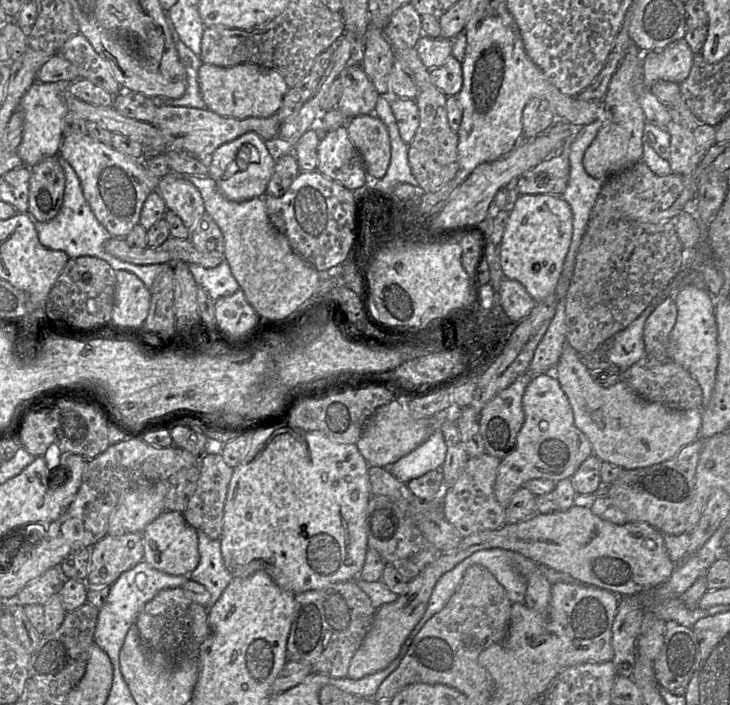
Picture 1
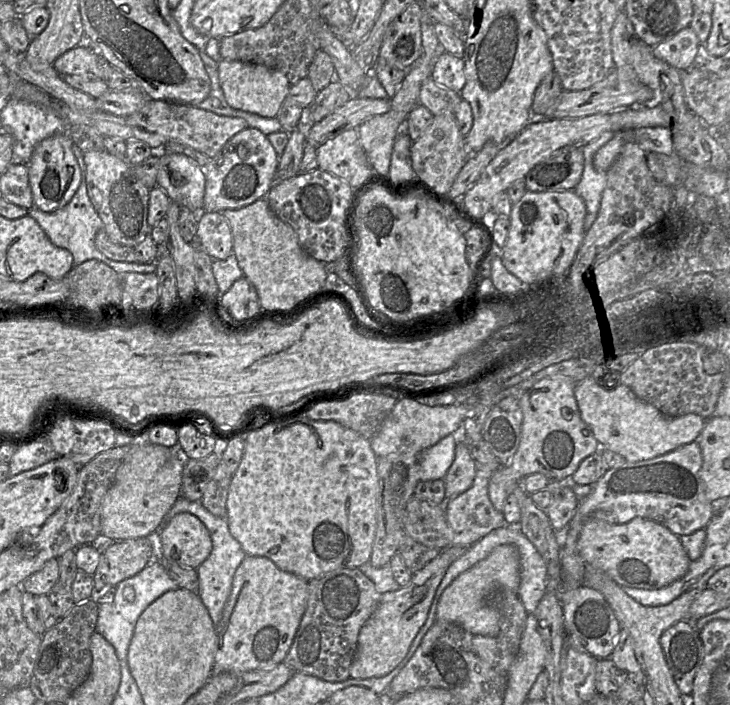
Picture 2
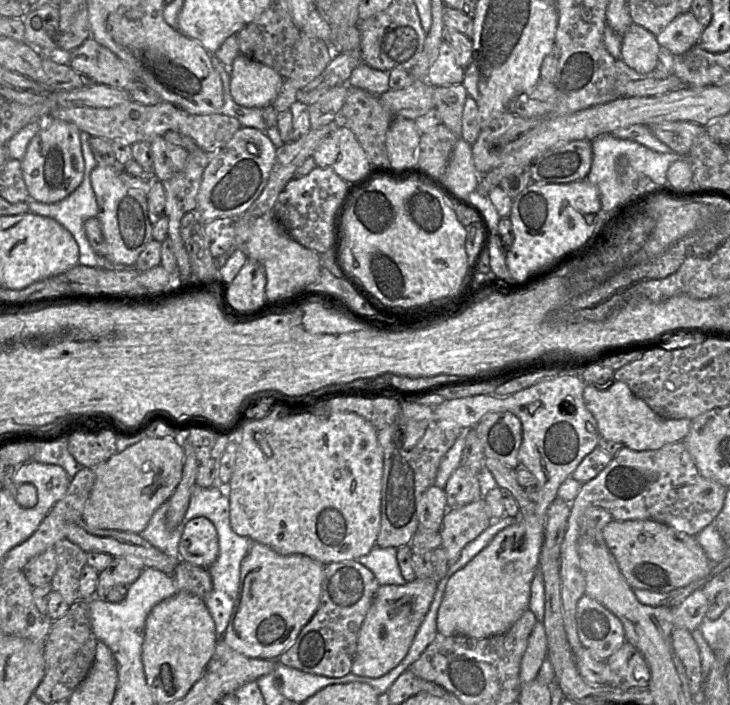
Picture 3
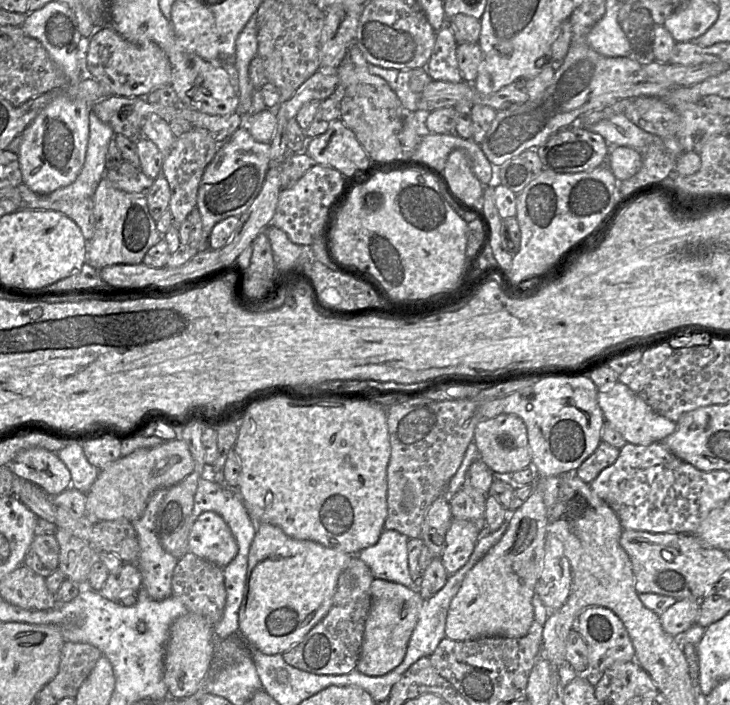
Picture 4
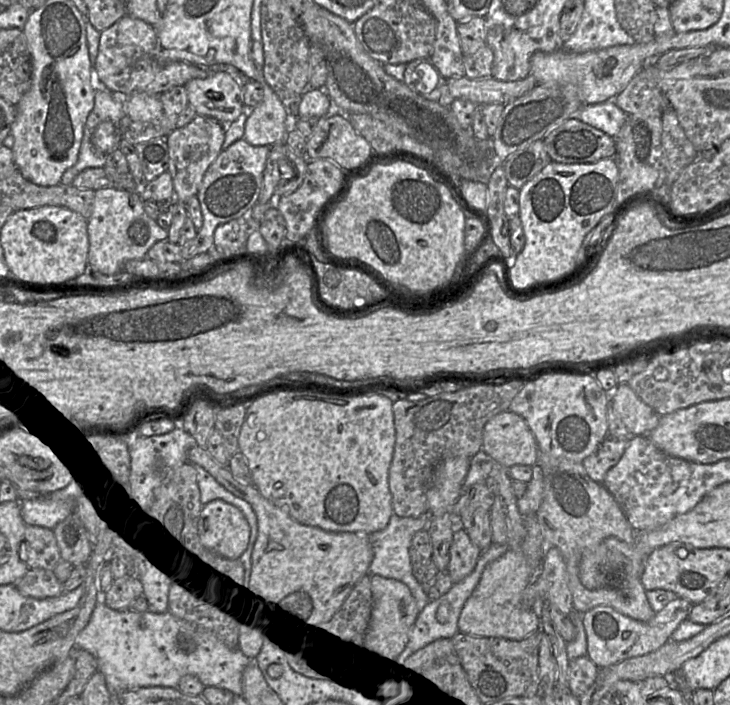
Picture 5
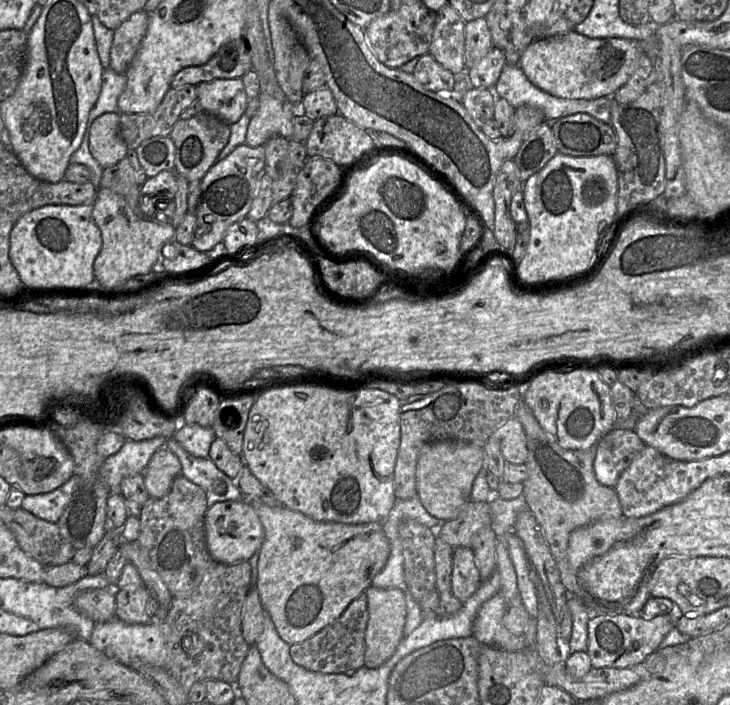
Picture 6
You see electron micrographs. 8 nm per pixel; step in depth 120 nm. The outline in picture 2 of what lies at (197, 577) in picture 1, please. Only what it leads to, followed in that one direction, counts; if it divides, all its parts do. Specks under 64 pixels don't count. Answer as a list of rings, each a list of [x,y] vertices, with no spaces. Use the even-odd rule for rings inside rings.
[[[180,496],[163,519],[162,527],[179,513],[190,513],[198,517],[207,527],[211,536],[212,551],[196,571],[199,578],[198,595],[206,606],[214,625],[216,625],[221,619],[223,608],[231,593],[233,576],[238,566],[246,557],[246,554],[240,543],[231,535],[227,518],[220,518],[213,515],[200,501],[189,501]]]

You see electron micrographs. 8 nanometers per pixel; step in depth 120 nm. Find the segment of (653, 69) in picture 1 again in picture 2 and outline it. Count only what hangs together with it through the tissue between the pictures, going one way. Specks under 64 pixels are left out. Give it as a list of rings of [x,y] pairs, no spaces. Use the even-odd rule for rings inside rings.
[[[688,26],[652,47],[652,52],[659,60],[683,71],[692,64],[699,45],[696,33]]]

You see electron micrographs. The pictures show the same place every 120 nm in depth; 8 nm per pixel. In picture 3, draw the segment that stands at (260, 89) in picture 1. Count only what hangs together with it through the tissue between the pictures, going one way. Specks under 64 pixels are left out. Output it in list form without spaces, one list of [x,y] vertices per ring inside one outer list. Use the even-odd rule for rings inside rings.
[[[238,55],[232,64],[230,93],[240,106],[259,108],[272,105],[284,78],[274,69]]]

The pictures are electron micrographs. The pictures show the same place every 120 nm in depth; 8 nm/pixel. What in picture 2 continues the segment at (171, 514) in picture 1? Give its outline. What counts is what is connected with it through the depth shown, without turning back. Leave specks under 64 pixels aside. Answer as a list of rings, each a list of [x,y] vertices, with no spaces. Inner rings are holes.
[[[179,513],[158,530],[158,555],[161,562],[197,569],[211,551],[210,533],[193,514]]]

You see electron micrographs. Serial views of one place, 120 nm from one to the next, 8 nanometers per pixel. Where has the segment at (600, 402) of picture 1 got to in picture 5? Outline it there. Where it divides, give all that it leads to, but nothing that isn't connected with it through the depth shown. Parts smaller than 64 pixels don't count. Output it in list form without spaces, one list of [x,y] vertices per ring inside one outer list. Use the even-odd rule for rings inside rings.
[[[617,384],[610,393],[610,404],[630,436],[647,435],[656,428],[661,418],[635,394],[628,384]]]

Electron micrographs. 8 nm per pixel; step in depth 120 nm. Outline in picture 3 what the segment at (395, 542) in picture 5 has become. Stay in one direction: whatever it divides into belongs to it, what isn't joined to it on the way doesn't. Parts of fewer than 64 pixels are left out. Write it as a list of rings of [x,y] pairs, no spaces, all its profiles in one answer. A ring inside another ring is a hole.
[[[375,545],[368,554],[360,556],[356,560],[373,572],[379,585],[407,583],[401,574],[395,547],[382,548]]]

